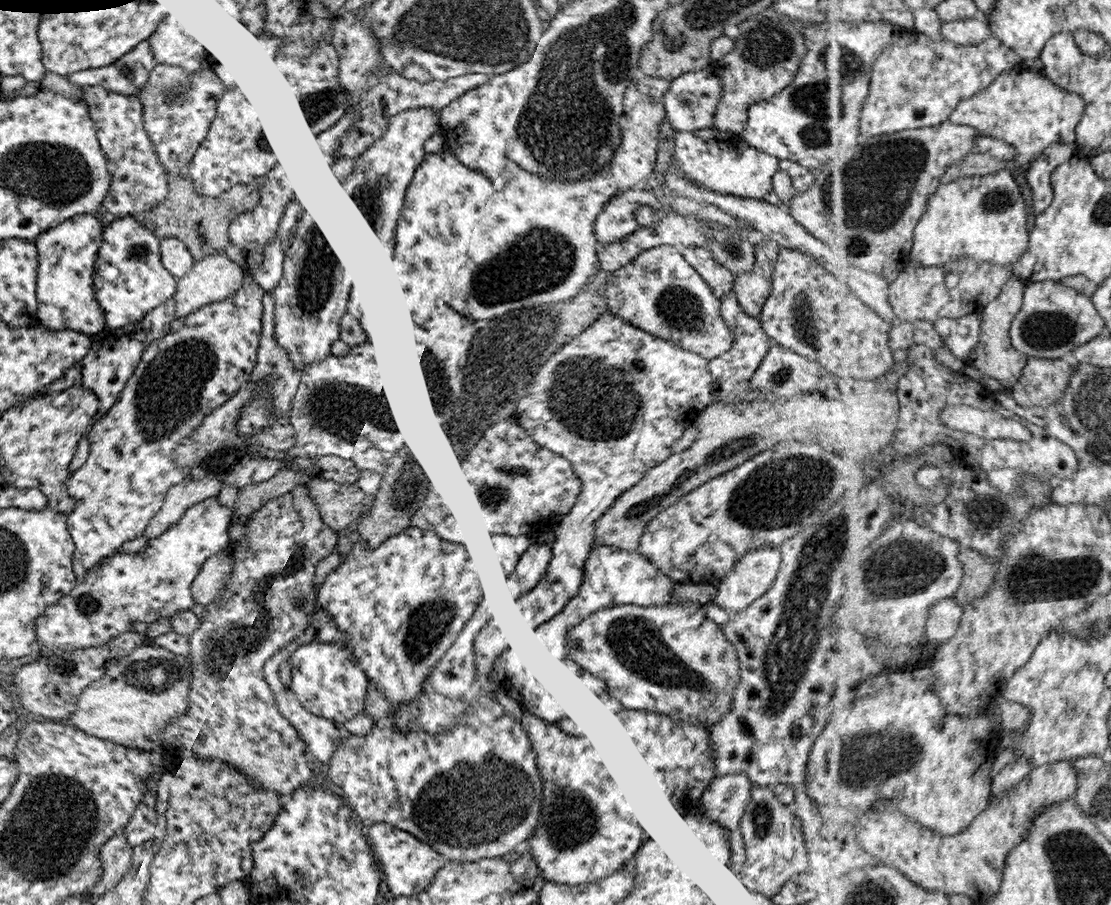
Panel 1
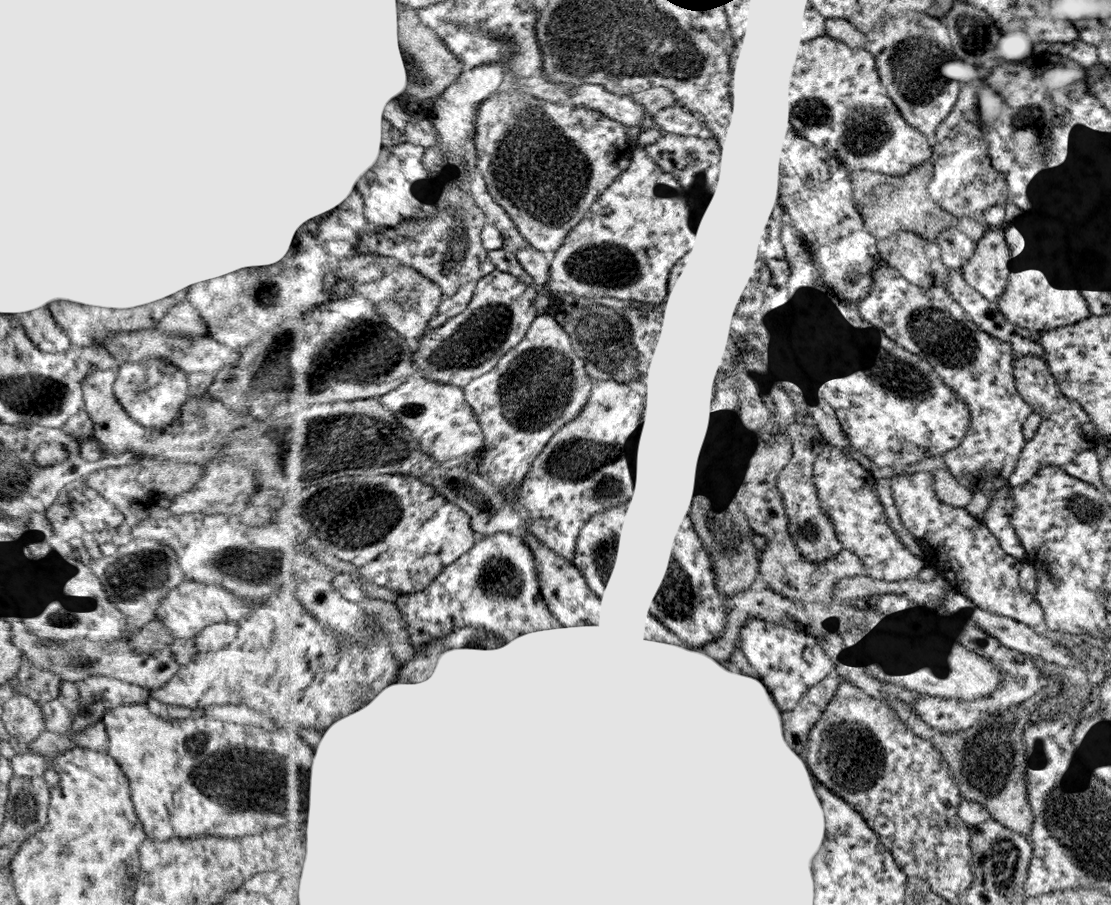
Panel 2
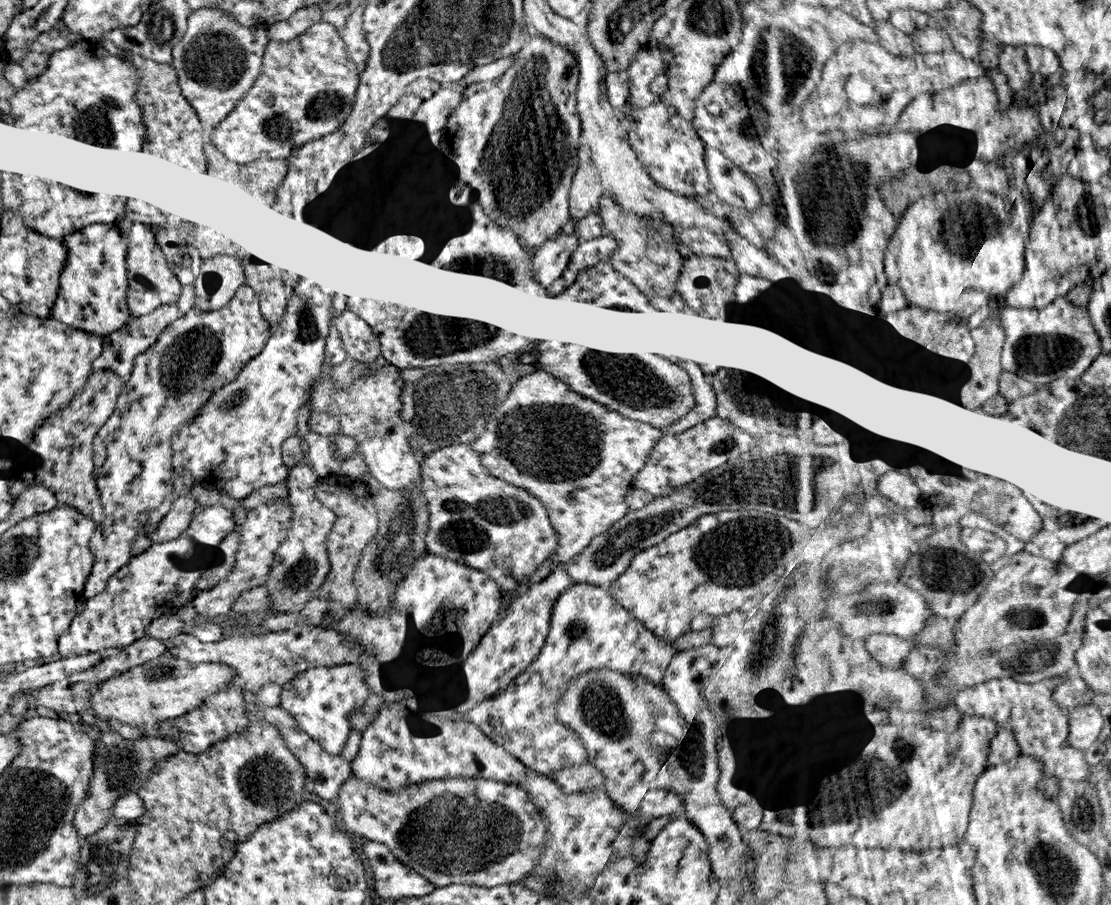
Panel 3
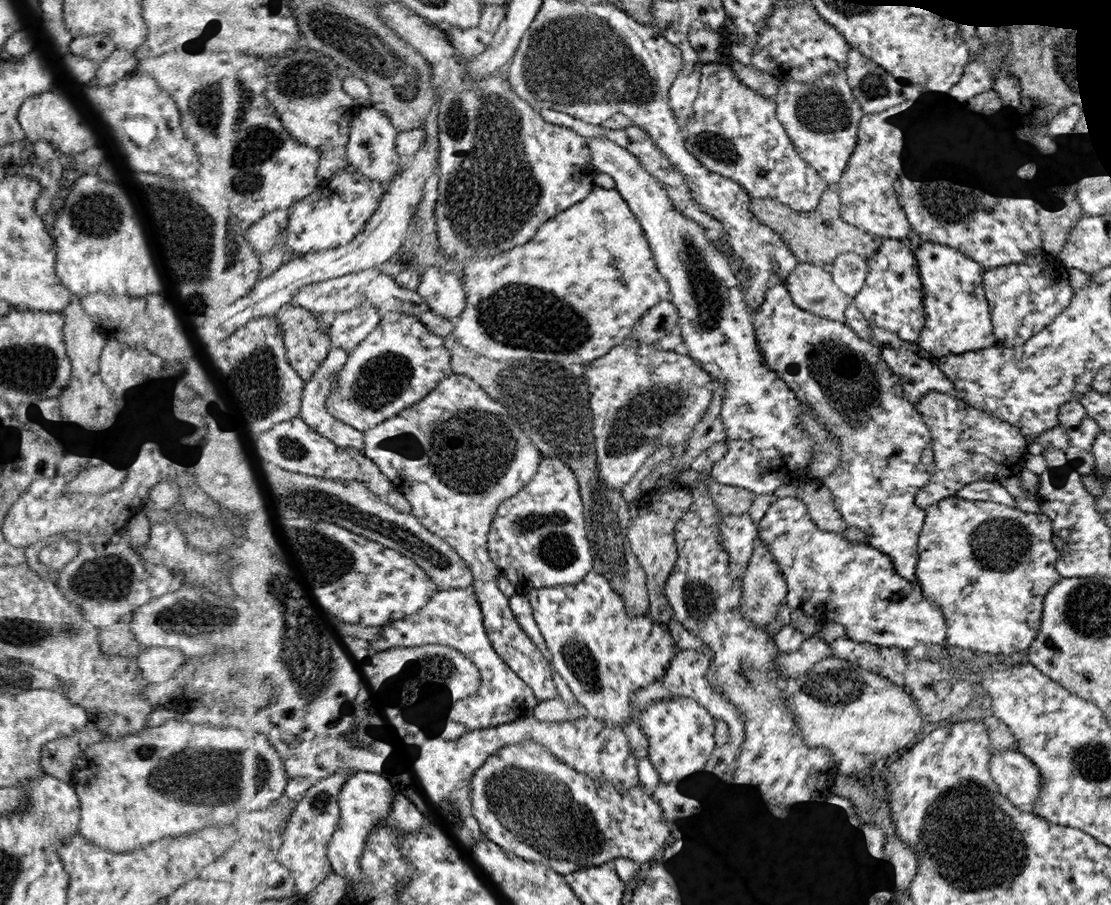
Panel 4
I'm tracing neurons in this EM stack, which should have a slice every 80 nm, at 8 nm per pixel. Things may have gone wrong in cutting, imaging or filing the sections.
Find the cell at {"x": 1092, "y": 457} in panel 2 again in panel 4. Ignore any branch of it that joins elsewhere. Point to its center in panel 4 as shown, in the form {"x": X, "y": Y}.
{"x": 983, "y": 491}

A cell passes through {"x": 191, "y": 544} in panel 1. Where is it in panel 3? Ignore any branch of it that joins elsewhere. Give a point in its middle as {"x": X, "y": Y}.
{"x": 152, "y": 586}

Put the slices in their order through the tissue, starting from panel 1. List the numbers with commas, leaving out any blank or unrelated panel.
1, 4, 3, 2

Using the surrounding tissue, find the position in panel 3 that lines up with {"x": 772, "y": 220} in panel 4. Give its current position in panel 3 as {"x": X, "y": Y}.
{"x": 269, "y": 177}

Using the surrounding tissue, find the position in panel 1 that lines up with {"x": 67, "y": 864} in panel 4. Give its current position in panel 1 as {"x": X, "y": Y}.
{"x": 1002, "y": 844}

